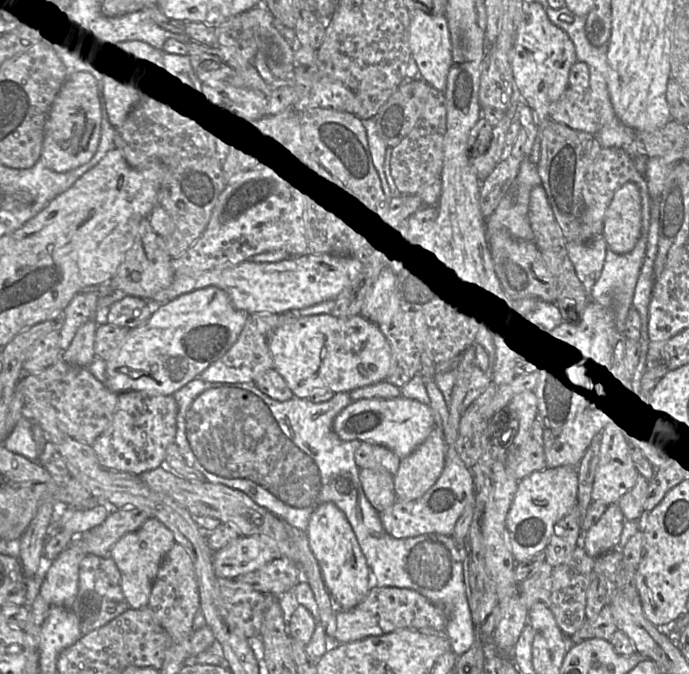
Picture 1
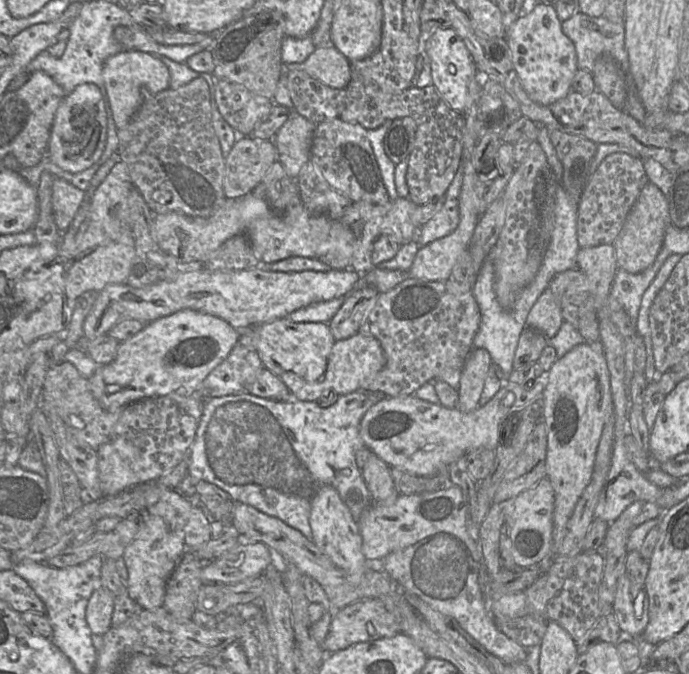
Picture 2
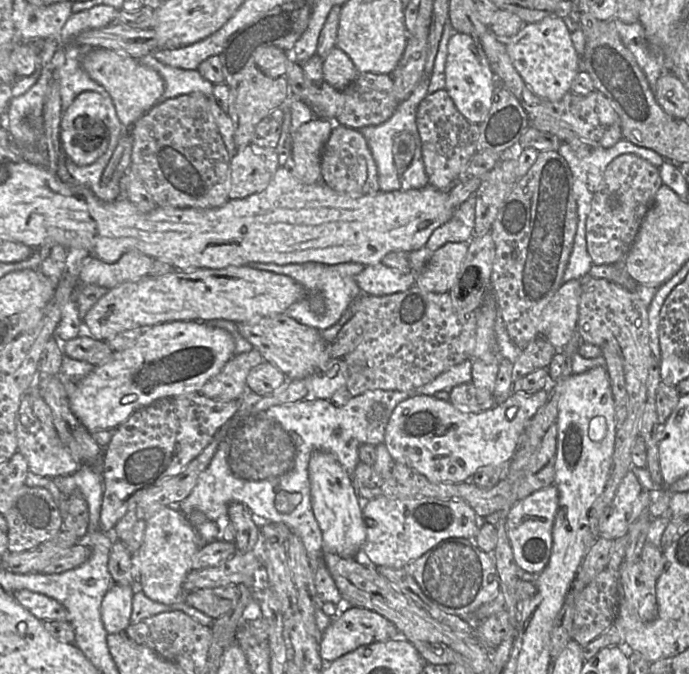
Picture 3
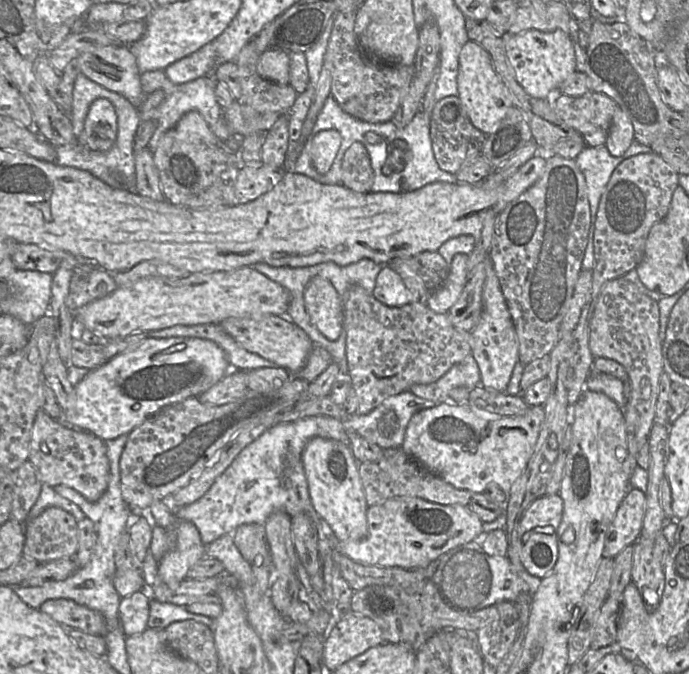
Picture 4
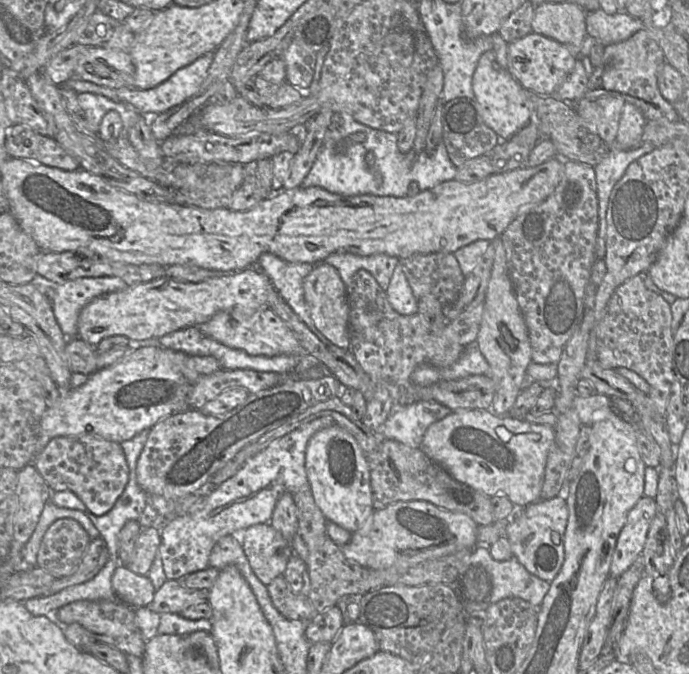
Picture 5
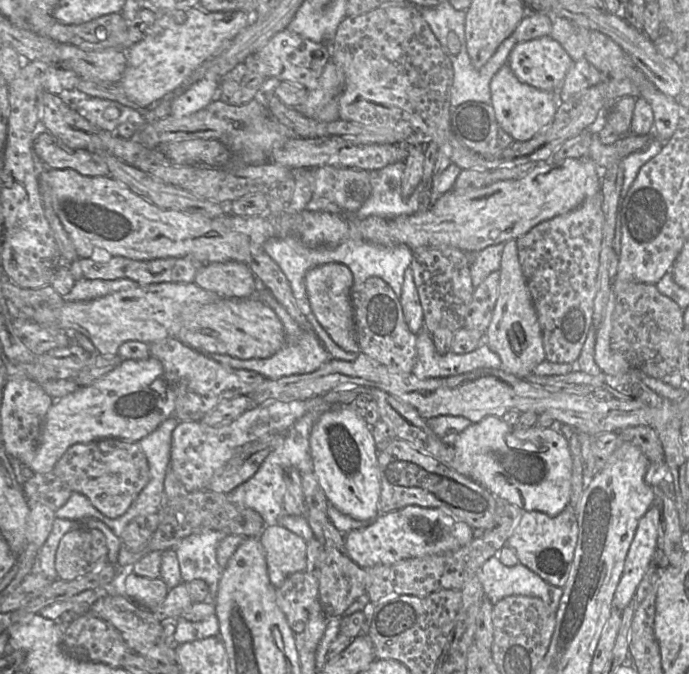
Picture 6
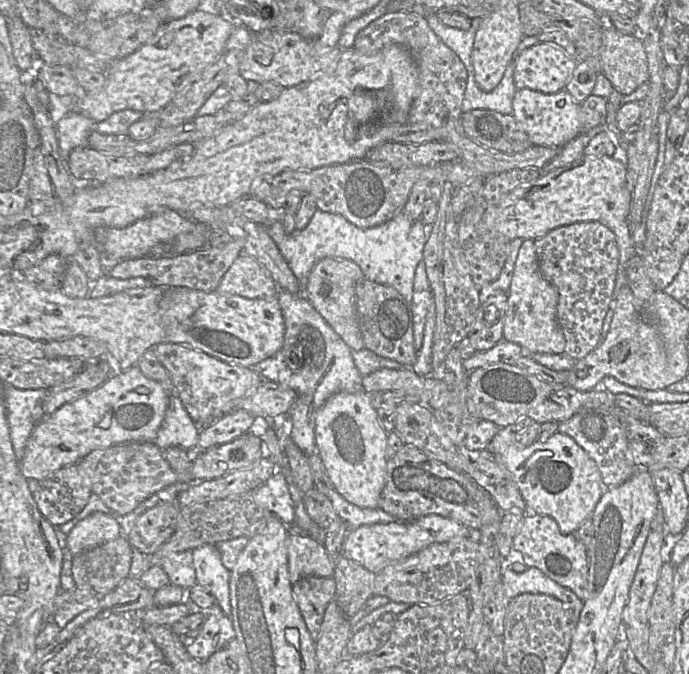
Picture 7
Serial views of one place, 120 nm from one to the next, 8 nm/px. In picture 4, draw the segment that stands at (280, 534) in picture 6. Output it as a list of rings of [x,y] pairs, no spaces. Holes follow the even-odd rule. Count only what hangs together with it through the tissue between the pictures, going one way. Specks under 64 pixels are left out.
[[[241,525],[232,533],[233,540],[244,559],[251,565],[269,567],[269,576],[272,572],[272,560],[266,541],[263,525]]]

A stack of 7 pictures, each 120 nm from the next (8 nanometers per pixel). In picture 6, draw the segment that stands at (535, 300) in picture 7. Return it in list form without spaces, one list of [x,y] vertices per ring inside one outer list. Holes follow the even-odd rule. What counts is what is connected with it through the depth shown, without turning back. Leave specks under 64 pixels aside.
[[[511,239],[505,243],[499,273],[499,295],[484,342],[500,357],[501,369],[521,379],[525,379],[529,374],[533,373],[536,365],[545,360],[545,350],[537,312],[519,261],[516,239]]]

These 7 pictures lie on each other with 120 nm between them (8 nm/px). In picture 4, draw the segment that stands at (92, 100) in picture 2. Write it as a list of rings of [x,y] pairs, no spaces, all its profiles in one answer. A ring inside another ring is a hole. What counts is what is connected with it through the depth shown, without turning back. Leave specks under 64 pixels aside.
[[[104,98],[96,99],[89,107],[78,142],[86,150],[105,153],[117,137],[117,115],[113,105]]]

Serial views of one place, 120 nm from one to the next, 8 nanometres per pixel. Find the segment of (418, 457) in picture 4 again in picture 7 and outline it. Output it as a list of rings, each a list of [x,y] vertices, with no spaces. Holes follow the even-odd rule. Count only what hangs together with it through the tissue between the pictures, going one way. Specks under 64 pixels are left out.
[[[502,427],[486,448],[510,472],[526,502],[527,512],[552,517],[564,534],[574,534],[590,518],[608,487],[597,464],[569,436],[554,433],[546,442],[535,441],[530,446],[514,442],[515,433]]]

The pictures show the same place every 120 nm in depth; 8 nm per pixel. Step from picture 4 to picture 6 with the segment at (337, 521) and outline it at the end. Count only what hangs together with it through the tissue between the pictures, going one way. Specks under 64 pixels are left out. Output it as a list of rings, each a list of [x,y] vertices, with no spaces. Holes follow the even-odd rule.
[[[352,406],[324,412],[312,428],[310,451],[313,472],[323,488],[329,504],[359,521],[372,521],[380,514],[381,491],[378,450],[371,426]]]

